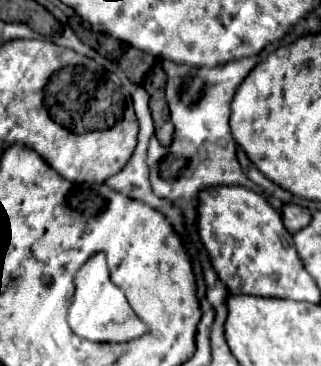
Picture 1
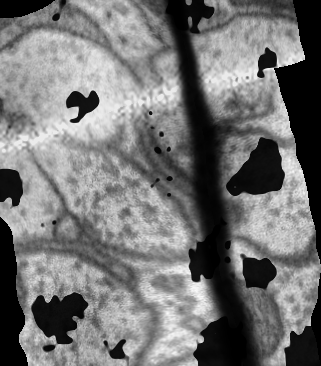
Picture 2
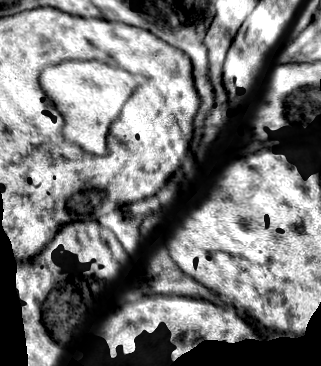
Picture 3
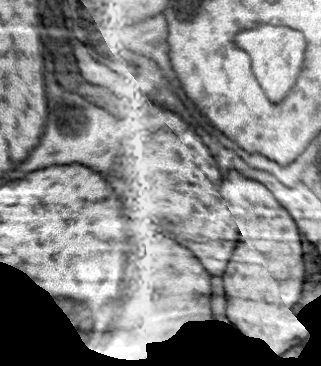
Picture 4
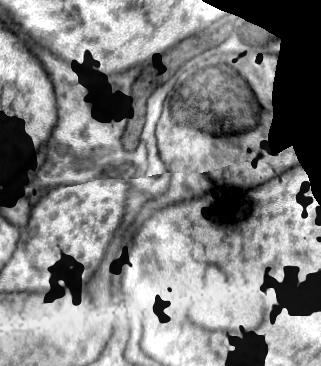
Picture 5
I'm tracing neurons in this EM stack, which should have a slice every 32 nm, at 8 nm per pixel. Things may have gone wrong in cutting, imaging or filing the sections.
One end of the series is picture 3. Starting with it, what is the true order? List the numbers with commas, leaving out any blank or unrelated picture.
3, 1, 5, 4, 2

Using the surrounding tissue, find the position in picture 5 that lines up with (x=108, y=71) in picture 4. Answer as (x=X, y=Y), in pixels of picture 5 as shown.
(x=160, y=114)

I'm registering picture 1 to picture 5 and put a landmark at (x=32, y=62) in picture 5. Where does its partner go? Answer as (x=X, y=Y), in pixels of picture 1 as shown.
(x=258, y=71)

